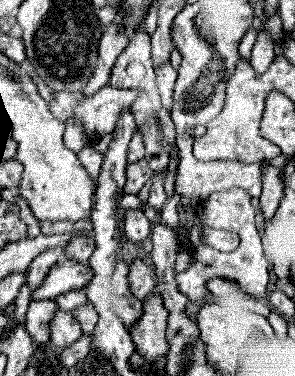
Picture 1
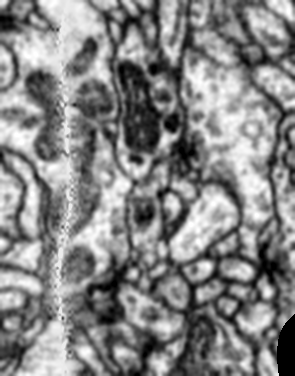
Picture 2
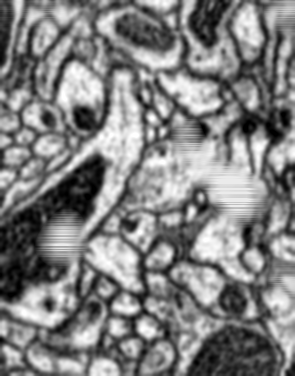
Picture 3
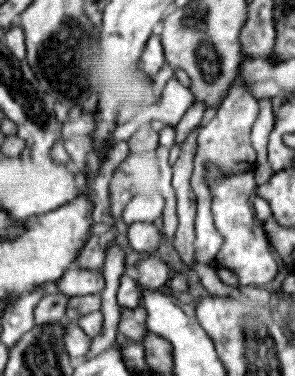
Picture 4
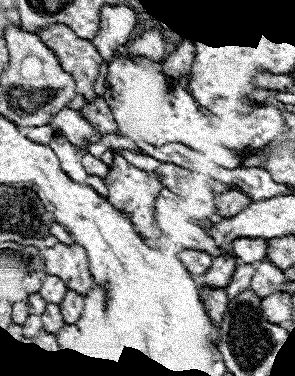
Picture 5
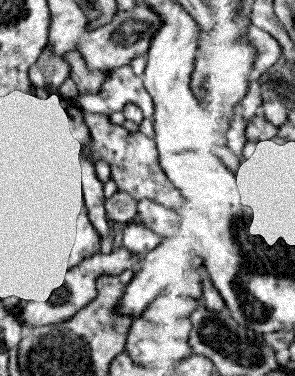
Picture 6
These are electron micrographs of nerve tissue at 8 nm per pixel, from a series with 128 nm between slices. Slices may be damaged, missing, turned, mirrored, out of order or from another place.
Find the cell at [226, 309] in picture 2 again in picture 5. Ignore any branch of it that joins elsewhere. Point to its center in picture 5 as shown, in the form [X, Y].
[268, 279]

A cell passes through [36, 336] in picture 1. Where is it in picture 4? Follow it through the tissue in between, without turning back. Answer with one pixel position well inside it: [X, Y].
[54, 306]

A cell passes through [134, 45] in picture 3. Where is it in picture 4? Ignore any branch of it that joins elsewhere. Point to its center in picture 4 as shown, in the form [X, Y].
[203, 39]

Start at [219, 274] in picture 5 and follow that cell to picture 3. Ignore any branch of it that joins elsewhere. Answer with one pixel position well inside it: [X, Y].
[130, 306]

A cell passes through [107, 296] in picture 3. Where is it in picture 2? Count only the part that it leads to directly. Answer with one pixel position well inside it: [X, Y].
[226, 247]

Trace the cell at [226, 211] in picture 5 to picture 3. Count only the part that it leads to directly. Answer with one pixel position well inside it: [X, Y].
[213, 292]

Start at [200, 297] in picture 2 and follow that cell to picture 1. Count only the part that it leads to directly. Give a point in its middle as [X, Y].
[130, 310]

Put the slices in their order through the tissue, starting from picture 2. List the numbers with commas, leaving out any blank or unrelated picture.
2, 1, 4, 5, 6, 3

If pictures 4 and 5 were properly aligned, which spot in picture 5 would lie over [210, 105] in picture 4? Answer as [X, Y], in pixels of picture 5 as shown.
[96, 103]

